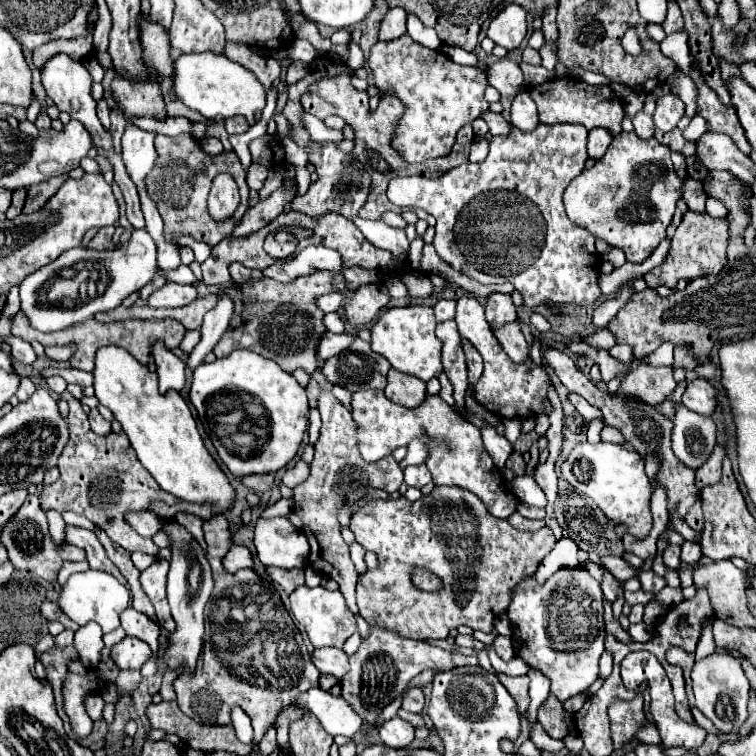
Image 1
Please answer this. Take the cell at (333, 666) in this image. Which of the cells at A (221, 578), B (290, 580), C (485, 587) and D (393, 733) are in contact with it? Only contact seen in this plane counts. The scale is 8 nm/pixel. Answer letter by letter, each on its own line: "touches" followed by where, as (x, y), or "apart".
A: touches (314, 665)
B: apart
C: apart
D: apart

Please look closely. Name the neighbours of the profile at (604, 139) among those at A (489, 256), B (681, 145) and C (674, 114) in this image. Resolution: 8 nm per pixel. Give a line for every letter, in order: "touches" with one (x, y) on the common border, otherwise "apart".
A: touches (585, 145)
B: apart
C: apart

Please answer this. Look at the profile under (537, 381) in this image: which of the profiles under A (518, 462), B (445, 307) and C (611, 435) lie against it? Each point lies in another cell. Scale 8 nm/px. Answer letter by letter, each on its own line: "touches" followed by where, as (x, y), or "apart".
A: apart
B: touches (455, 309)
C: apart

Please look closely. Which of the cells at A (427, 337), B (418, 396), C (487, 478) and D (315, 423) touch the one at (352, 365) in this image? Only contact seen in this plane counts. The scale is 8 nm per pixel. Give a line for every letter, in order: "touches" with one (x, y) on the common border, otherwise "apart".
A: touches (380, 354)
B: touches (386, 378)
C: touches (368, 389)
D: apart

